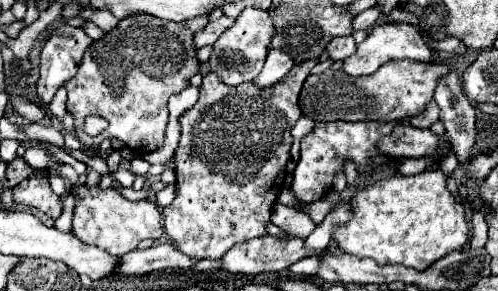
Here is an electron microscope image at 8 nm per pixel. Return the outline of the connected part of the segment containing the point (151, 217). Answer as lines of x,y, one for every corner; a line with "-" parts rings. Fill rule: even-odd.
60,164
58,174
64,176
70,182
70,190
74,194
78,194
74,222
72,222
72,234
76,234
82,242
104,248
112,256
124,256
126,252
134,250
134,246
138,246
140,240
144,240
144,238
154,240
154,238
162,236
162,232
164,232
162,214
154,202
150,202
150,200
138,200
138,202
126,200
114,188
88,190
86,186
78,184
78,174
68,164

